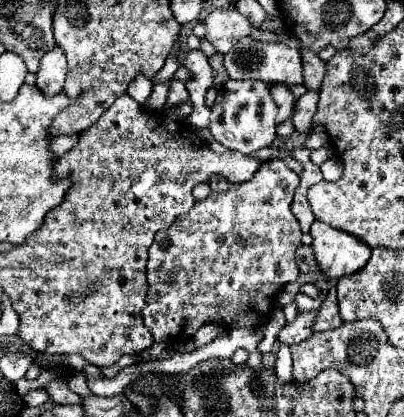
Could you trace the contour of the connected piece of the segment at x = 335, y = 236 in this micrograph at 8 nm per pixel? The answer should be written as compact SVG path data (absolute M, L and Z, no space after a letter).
M313 222L309 234L313 236L311 248L317 268L325 274L325 280L353 276L367 264L371 256L371 248L367 248L367 244L323 222Z

